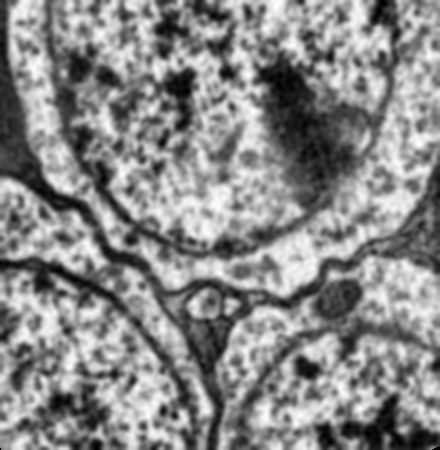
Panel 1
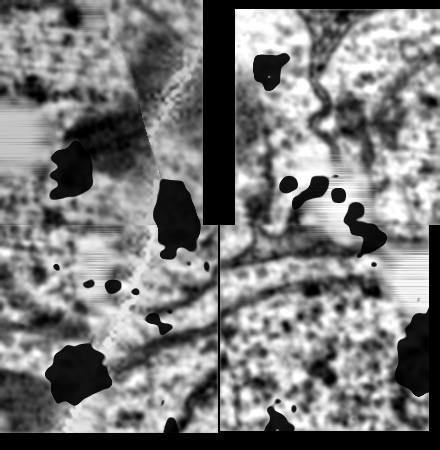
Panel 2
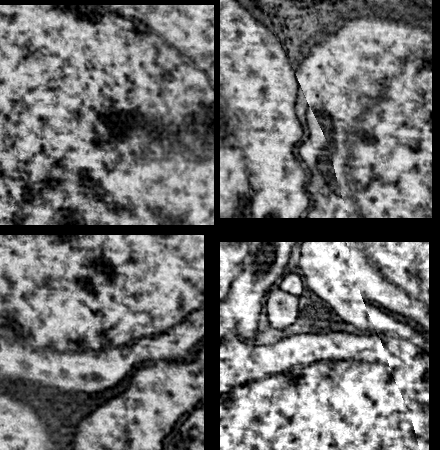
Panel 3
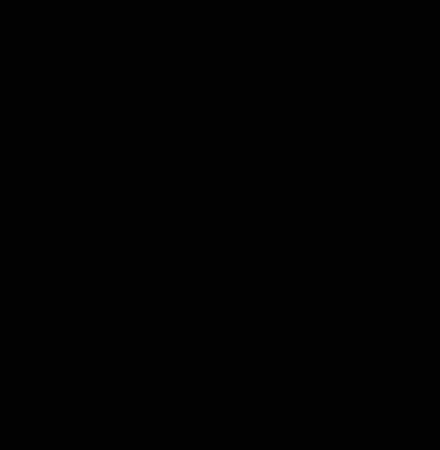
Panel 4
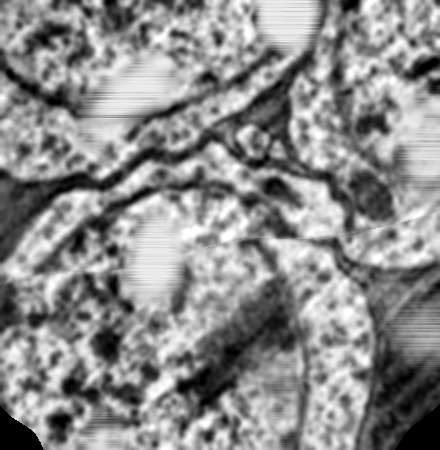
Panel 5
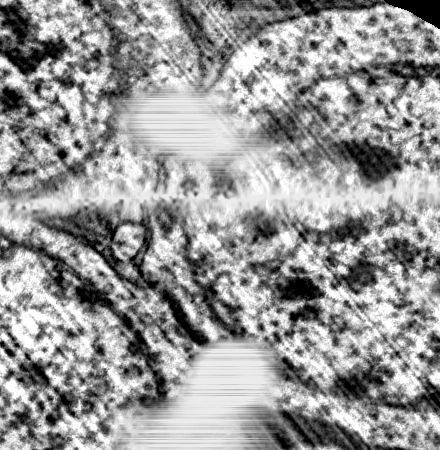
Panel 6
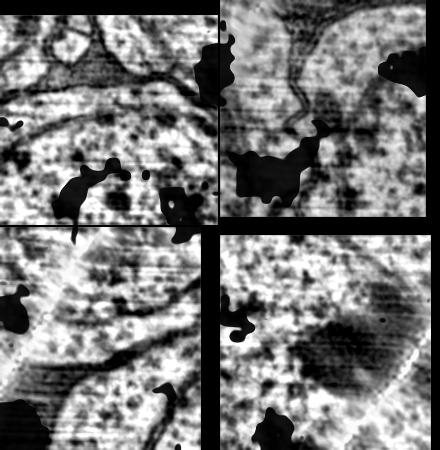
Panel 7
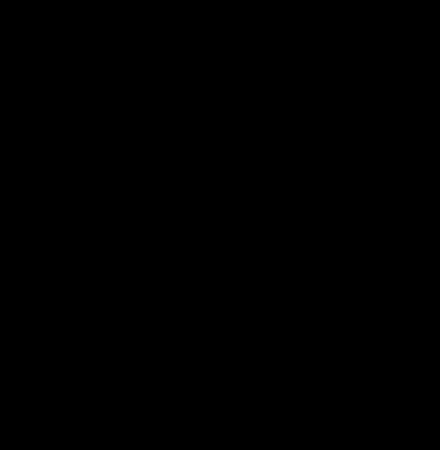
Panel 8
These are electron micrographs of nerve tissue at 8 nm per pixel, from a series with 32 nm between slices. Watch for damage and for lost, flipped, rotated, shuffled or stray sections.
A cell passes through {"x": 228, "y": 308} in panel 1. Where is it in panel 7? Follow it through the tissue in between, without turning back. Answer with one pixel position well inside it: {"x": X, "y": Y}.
{"x": 77, "y": 19}

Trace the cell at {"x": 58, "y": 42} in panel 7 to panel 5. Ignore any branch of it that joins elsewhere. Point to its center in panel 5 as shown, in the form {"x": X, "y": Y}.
{"x": 253, "y": 140}

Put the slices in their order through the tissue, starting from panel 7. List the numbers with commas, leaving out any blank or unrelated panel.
7, 2, 1, 5, 3, 6

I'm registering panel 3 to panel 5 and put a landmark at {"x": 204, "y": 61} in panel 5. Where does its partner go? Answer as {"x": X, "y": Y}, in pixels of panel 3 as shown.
{"x": 299, "y": 398}

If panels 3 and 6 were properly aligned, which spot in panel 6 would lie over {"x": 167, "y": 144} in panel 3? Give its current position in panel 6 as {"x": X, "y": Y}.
{"x": 321, "y": 160}

